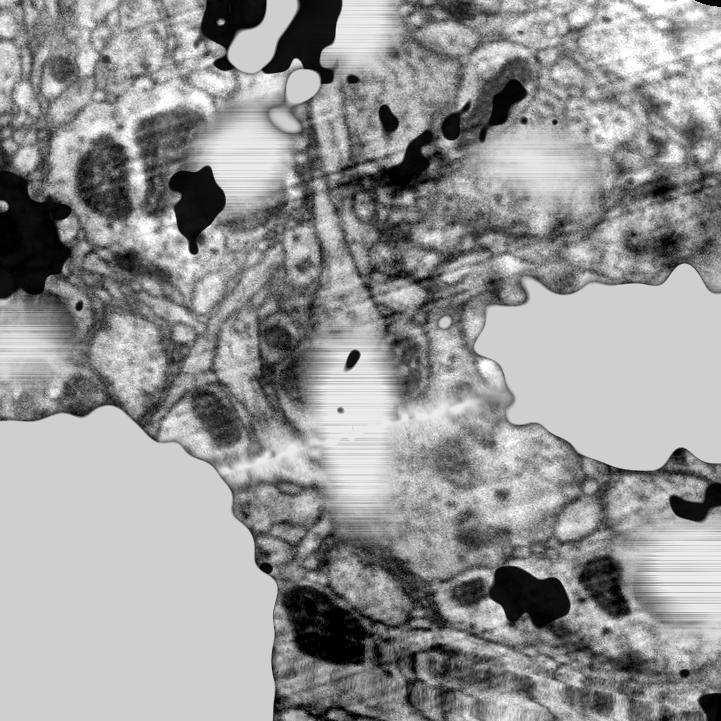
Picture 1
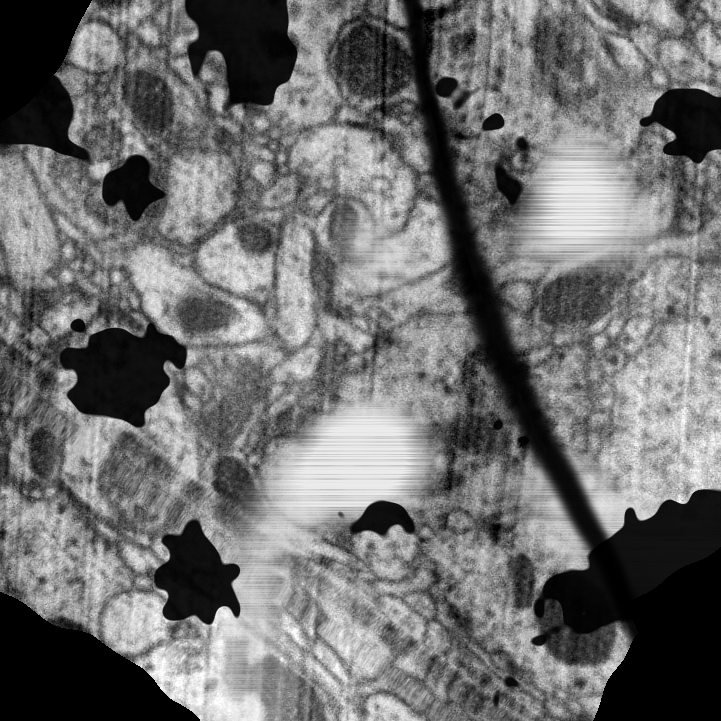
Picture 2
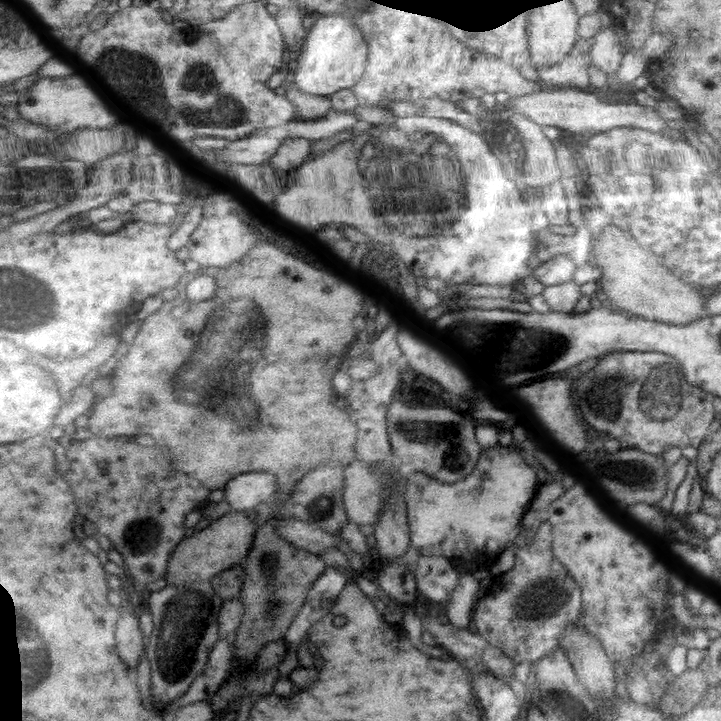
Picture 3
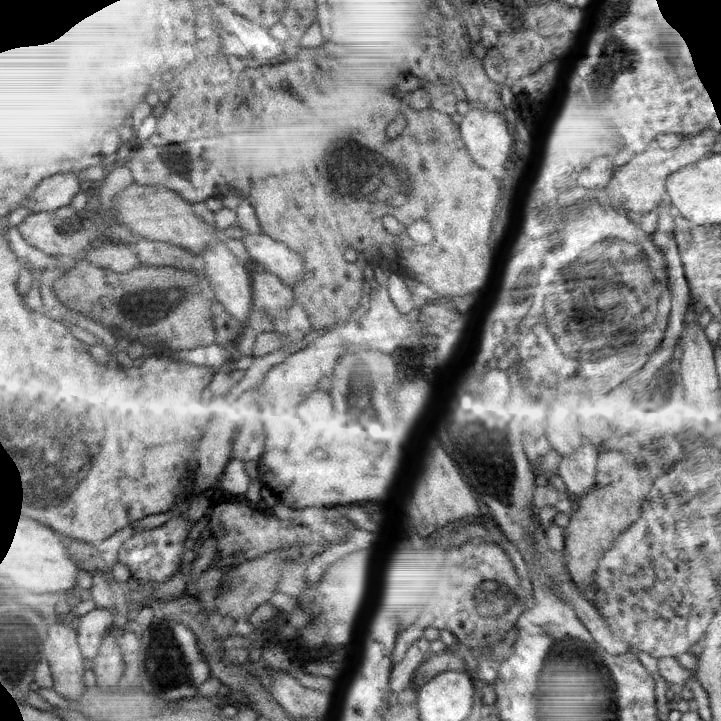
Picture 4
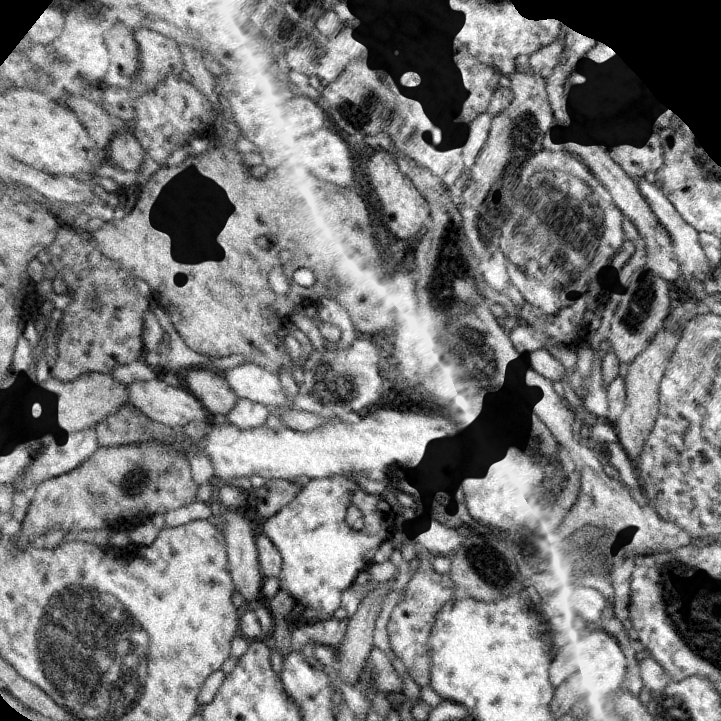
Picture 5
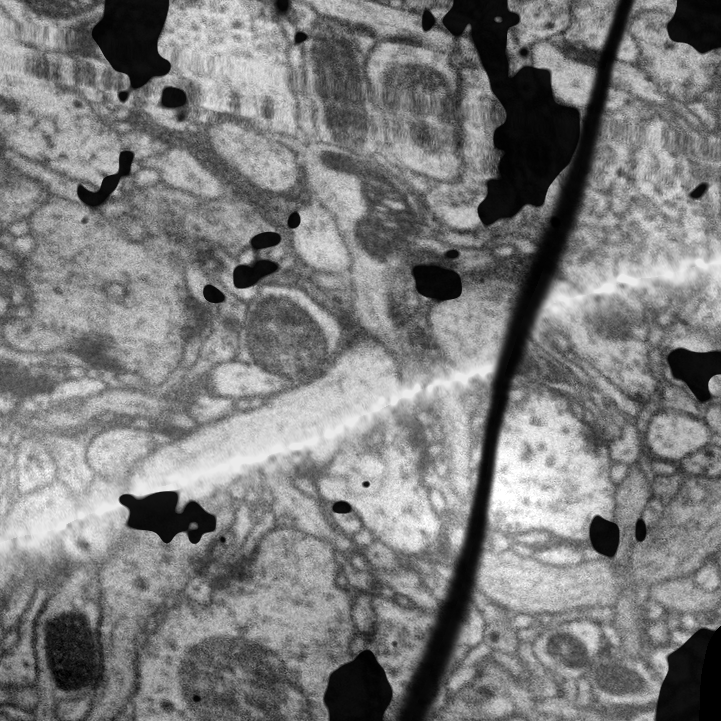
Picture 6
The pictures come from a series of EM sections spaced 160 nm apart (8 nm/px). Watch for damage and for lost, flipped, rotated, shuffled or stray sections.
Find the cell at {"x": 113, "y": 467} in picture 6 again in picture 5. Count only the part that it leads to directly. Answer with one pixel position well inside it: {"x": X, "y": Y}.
{"x": 162, "y": 404}

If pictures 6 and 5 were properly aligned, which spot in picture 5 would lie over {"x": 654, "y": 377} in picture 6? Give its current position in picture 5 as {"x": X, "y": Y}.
{"x": 620, "y": 601}

